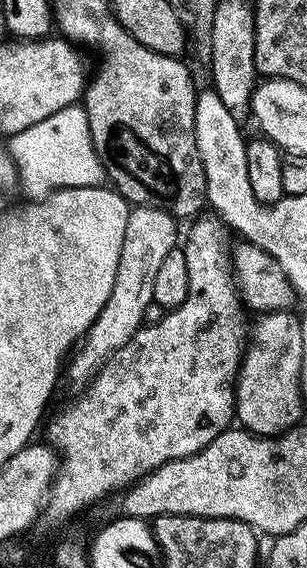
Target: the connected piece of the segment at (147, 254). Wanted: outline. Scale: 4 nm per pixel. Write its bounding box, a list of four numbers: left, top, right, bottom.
[66,205,178,388]

